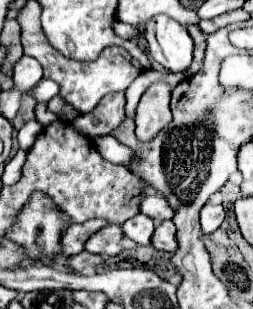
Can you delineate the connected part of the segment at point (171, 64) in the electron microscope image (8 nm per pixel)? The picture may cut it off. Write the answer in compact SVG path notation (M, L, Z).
M153 16L143 32L149 56L169 72L185 72L193 60L193 40L183 24L171 16Z

